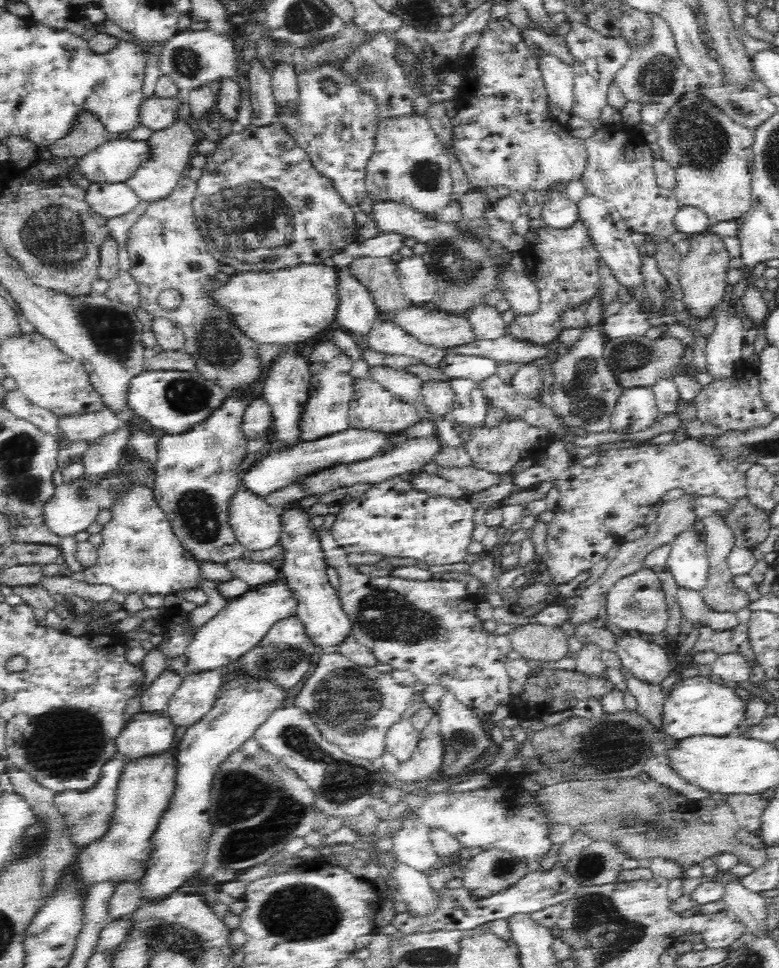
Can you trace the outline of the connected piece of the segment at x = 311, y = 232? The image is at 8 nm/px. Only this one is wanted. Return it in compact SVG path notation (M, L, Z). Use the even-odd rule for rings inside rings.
M281 122L263 127L248 125L243 131L232 133L224 139L222 144L216 145L216 150L206 156L206 166L204 166L202 175L197 180L194 213L198 217L198 225L201 226L206 241L209 242L209 251L214 254L214 257L218 258L218 261L228 264L228 266L234 266L234 269L240 268L238 271L243 272L273 272L300 264L320 264L324 259L344 252L350 244L358 244L361 241L361 227L355 218L356 208L352 208L346 203L345 197L338 192L334 180L321 174L313 165L309 152L306 152L306 149L297 143L297 140Z

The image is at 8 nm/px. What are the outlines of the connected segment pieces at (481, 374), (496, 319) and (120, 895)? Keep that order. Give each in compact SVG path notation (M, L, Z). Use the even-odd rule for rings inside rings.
M457 354L447 355L440 368L451 379L463 378L481 383L484 379L497 375L500 366L490 358Z
M480 302L469 308L465 314L482 339L492 340L506 334L508 316L498 313L495 306Z
M138 883L116 885L112 896L106 902L109 920L124 919L145 900Z

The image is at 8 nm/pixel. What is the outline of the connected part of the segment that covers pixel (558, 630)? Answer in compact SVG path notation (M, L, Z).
M528 623L509 633L513 650L525 659L540 663L556 662L568 654L567 627L540 627Z

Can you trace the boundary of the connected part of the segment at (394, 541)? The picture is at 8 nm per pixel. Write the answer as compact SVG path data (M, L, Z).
M402 475L371 485L366 491L360 488L358 498L342 502L335 514L330 534L347 554L369 552L384 557L412 558L425 566L465 562L474 541L476 505L472 500L418 489L413 480L405 480Z

